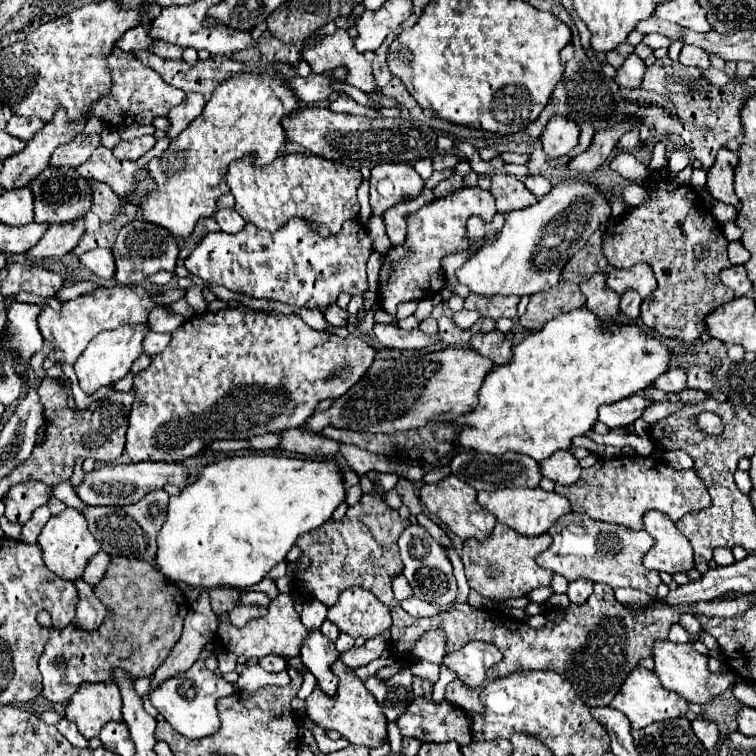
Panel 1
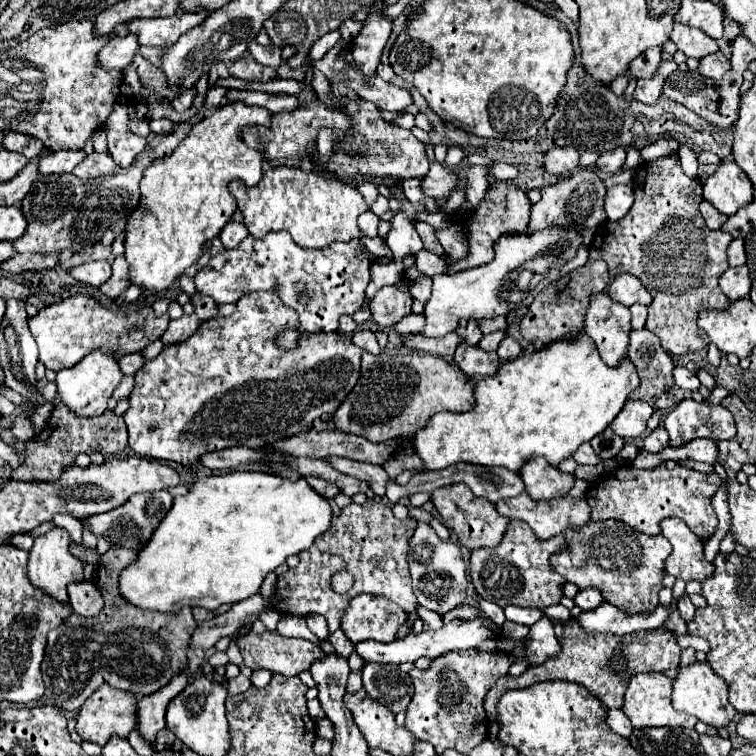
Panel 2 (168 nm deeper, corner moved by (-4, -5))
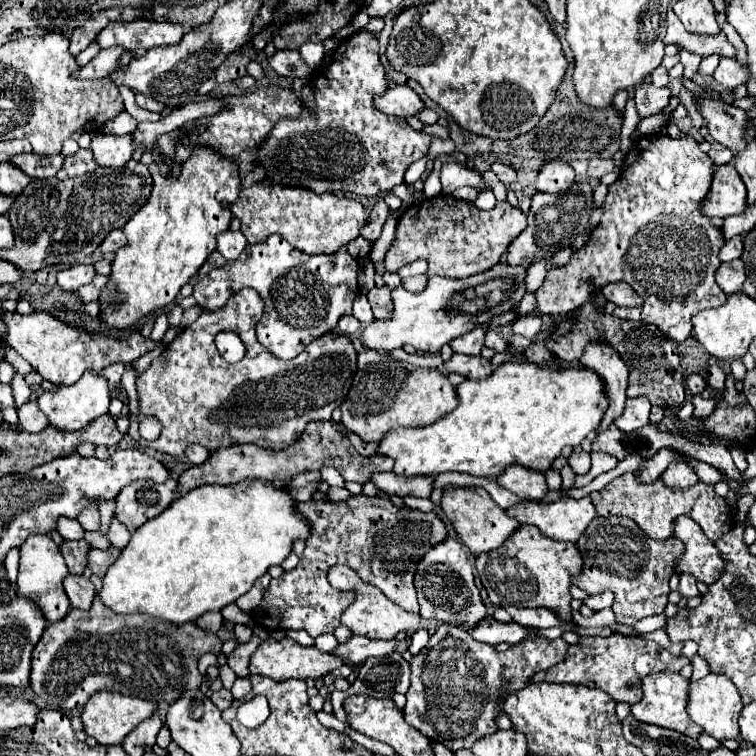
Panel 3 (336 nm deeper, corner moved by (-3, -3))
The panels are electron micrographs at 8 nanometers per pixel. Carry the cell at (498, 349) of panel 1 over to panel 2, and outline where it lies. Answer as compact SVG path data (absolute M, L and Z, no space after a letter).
M462 343L462 347L458 347L454 353L454 363L470 377L490 377L496 375L500 367L500 357L480 347L470 347Z

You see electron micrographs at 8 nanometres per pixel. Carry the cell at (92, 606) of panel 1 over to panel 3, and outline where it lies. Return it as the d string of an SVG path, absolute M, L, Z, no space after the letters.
M67 575L63 581L63 587L65 587L65 593L71 601L71 607L77 607L77 609L89 609L91 607L93 599L95 599L95 587L87 577Z

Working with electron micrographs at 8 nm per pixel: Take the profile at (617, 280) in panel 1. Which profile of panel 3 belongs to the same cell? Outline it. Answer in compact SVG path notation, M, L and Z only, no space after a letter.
M623 281L609 283L599 293L603 295L605 301L609 301L609 303L613 303L617 307L641 307L643 305L641 297Z

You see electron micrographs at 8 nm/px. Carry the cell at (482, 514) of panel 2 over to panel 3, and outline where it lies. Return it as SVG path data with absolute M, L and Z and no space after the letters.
M449 487L441 499L441 507L443 511L447 513L449 521L453 523L457 535L461 537L461 541L469 547L469 551L473 555L479 555L479 553L485 553L485 551L491 551L491 549L497 549L501 547L519 527L521 523L517 523L517 519L509 517L493 499L491 495L477 487L475 491L473 489L461 489L461 487Z

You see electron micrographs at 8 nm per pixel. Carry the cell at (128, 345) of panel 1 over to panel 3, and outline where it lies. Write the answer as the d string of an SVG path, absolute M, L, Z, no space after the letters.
M87 371L77 381L77 385L57 387L57 393L45 391L37 399L37 405L45 413L45 417L49 419L49 425L55 427L55 429L59 429L59 431L79 431L79 429L83 429L85 425L89 425L97 417L105 415L107 409L109 409L109 403L111 403L111 395L109 395L107 383L105 383L103 377L95 375L93 371Z

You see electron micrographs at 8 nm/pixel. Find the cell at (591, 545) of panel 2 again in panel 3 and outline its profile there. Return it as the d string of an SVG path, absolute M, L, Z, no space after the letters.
M595 517L577 541L577 547L583 555L583 571L573 577L573 583L589 595L611 591L615 595L613 613L619 623L635 625L647 615L663 613L669 603L669 577L675 573L677 559L685 553L685 545L677 537L655 541L633 519Z

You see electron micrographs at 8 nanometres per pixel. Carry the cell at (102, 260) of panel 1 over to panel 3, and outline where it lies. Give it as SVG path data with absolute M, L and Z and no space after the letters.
M77 265L77 267L69 267L57 273L57 285L63 291L77 291L81 285L87 285L89 281L93 281L95 277L95 269L93 265Z

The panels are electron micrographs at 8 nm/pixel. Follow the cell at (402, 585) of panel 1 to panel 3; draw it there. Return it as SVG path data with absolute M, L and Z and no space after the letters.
M443 623L437 627L437 631L431 635L429 643L411 659L411 687L407 691L407 703L403 707L405 721L419 729L425 737L431 741L441 741L447 749L453 753L459 749L471 749L473 743L485 735L491 735L497 731L497 715L503 711L503 701L501 701L501 685L507 685L507 693L523 689L529 679L537 671L545 671L559 661L565 659L565 653L569 649L569 643L559 639L543 639L543 637L531 637L521 641L519 645L513 645L503 653L499 653L493 645L485 645L475 641L461 625L449 625Z

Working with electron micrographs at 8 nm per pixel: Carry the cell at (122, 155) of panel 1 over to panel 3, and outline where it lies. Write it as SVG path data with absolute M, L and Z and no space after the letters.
M95 135L91 141L91 151L93 151L93 159L97 161L97 165L101 167L123 167L133 151L133 139L131 135Z

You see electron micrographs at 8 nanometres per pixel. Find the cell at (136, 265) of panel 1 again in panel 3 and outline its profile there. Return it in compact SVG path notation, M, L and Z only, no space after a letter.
M103 275L95 277L89 285L83 285L81 289L75 291L75 299L81 301L81 303L91 303L91 301L95 301L95 299L99 297L101 287L103 287L107 281L109 281L109 277L103 277Z

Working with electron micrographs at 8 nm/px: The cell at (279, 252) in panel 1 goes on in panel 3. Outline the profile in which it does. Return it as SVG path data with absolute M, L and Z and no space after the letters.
M271 235L263 243L247 245L237 261L229 261L221 269L213 269L207 277L203 277L193 287L193 297L195 297L199 307L203 307L207 311L217 311L227 303L227 299L237 289L243 289L243 287L255 289L265 301L263 317L257 323L259 343L279 359L293 359L313 339L321 337L329 331L335 331L339 317L351 313L353 299L357 297L357 271L359 271L359 263L347 253L347 247L341 247L333 255L305 255L303 251L291 247L281 235Z

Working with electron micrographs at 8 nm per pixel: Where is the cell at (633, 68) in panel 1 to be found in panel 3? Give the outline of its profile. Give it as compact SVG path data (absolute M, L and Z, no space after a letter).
M651 83L639 85L639 87L635 89L635 103L637 103L639 115L641 115L641 117L647 117L647 115L653 115L653 113L663 111L663 109L669 105L669 97L671 97L669 87L657 89L657 87L651 85Z

